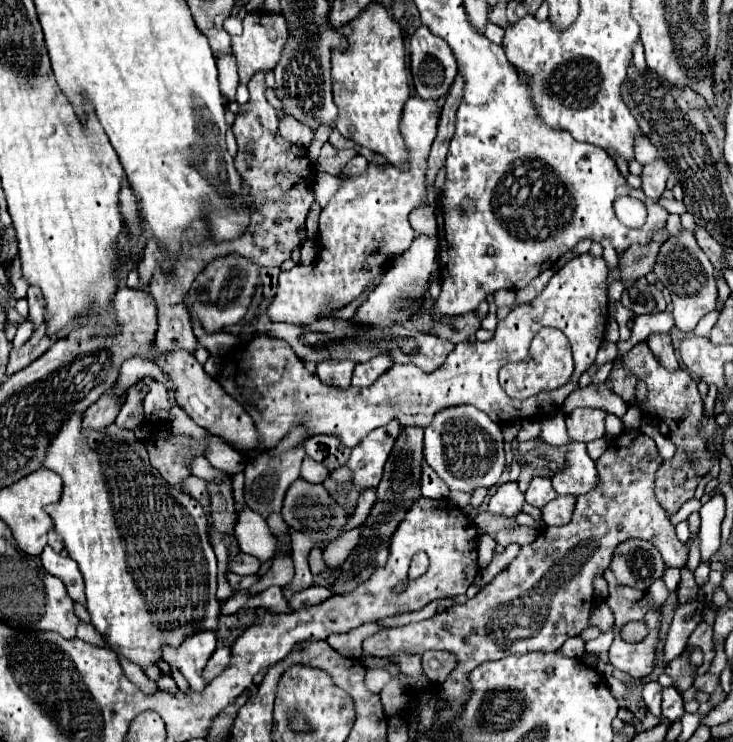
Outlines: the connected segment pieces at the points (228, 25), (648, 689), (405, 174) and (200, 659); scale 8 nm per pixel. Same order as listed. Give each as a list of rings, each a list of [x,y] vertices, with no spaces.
[[[245,6],[241,7],[239,13],[235,17],[230,17],[224,21],[224,29],[229,33],[230,36],[241,35],[243,31],[242,21],[247,15],[247,10]]]
[[[649,681],[645,687],[643,687],[643,699],[645,699],[645,705],[649,709],[649,713],[657,715],[661,719],[661,723],[671,726],[671,722],[667,720],[661,712],[661,691],[663,687],[657,683],[657,681]]]
[[[411,97],[401,115],[401,135],[407,145],[407,169],[395,169],[385,157],[375,153],[365,175],[343,181],[319,216],[317,257],[311,265],[297,265],[279,275],[277,295],[267,309],[271,321],[309,325],[325,309],[341,309],[355,301],[389,263],[405,253],[415,239],[409,213],[427,195],[427,159],[437,135],[437,103]]]
[[[199,631],[187,637],[179,645],[179,649],[163,645],[161,655],[169,665],[181,669],[191,689],[201,691],[205,687],[205,679],[201,677],[201,671],[213,651],[215,651],[215,631]]]

